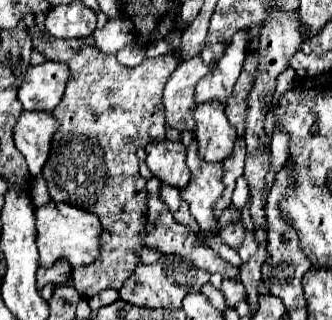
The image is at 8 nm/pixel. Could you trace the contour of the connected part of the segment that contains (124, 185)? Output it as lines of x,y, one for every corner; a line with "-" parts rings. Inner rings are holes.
39,28
33,34
33,48
47,60
63,58
63,62
69,66
69,82
63,94
63,102
59,102
59,106
53,110
59,128
51,142
51,154
45,168
41,170
41,176
47,180
51,200
67,202
97,214
103,228
99,242
99,258
93,264
73,268
75,290
83,298
97,296
101,290
107,288
119,290
123,282
135,272
139,254
143,250
141,230
145,228
143,214
147,212
145,204
147,190
145,190
145,178
139,174
139,160
135,156
135,150
147,146
147,142
151,142
153,138
165,138
163,88
171,72
179,66
179,60
175,58
175,54
163,54
157,58
145,58
143,64
135,68
127,68
119,64
115,56
105,54
93,46
87,46
81,40
63,42
43,34

